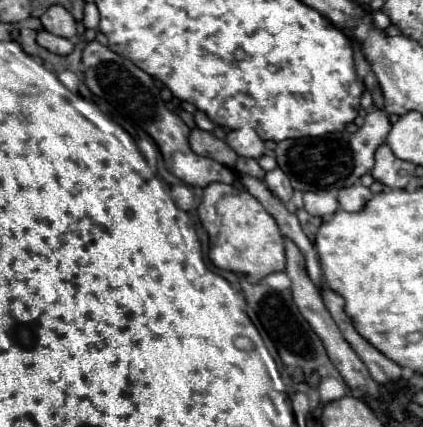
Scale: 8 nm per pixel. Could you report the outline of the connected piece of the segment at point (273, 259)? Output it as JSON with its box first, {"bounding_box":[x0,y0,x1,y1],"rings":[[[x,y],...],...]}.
{"bounding_box":[199,183,285,281],"rings":[[[211,183],[203,191],[199,219],[209,233],[209,259],[215,267],[245,273],[257,281],[275,271],[285,271],[283,235],[275,219],[251,193],[241,191],[233,185]]]}

